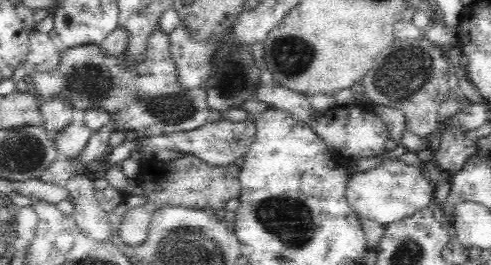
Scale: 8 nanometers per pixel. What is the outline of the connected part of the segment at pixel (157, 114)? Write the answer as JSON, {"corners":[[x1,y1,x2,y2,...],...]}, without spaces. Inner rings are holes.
{"corners":[[157,27,156,28,156,32,154,32,154,35,152,36,152,40,150,40,150,52,148,52,148,58,146,58,146,62,142,62,142,64,140,64,140,76,138,76,138,78,135,78,135,76,131,76,131,74,127,74,127,72,125,72,125,70,123,70,123,66,121,66,121,58,123,57,120,56,120,58,110,58,109,56,103,56,103,54,99,51,99,46,82,46,82,48,80,48,78,46,78,48,72,48,72,50,63,50,62,52,62,58,60,58,60,68,56,68,56,72,54,72,54,74,34,74,33,77,33,81,34,84,36,86,36,89,39,93,39,101,40,102,46,102,46,100,48,100,48,98,52,98,52,94,62,94,63,98,66,98,67,100,70,100,70,103,74,103,74,108,76,109,82,109,84,110,85,108,90,108,90,107,97,107,97,106,102,106,104,108,106,108,106,110,110,111,110,113,116,109,116,111,120,111,120,118,118,118,118,128,116,128,116,130,132,130,132,132,134,132,134,134,136,134,136,138,139,138,140,140,146,140,146,138,158,138,158,136,166,136,166,134,172,134,172,133,178,133,178,132,190,132,190,130,196,130,197,128,200,128,200,126,204,126,206,123,208,123,213,115,212,111,206,106,206,100,204,99,204,92,201,92,200,89,198,90,194,90,192,92,182,92,180,91,180,89,178,89,177,84,175,84,175,78,174,78,174,73,173,72,173,60,171,59,170,53,169,53,169,39,168,39,168,35,166,35,163,31,161,27]]}

